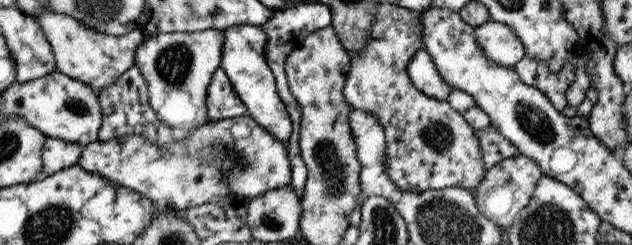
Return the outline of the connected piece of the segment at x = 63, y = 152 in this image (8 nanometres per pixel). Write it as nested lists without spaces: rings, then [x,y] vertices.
[[[45,136],[41,152],[41,179],[61,170],[62,167],[74,166],[78,162],[80,153],[81,146],[76,143],[69,143],[59,138]]]

